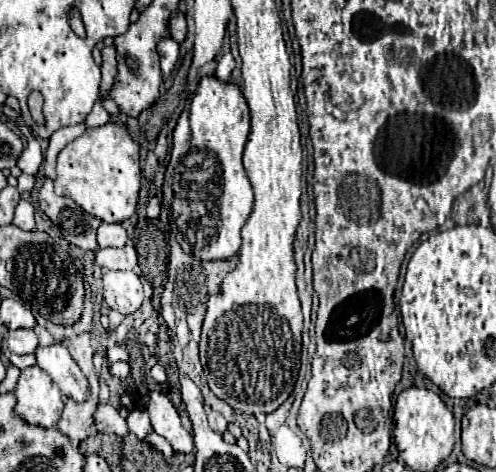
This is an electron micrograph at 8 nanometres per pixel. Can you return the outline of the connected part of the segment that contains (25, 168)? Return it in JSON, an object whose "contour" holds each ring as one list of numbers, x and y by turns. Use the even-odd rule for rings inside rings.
{"contour":[[26,125,19,126,21,133,27,140,26,148,22,152,22,156,18,158,18,168,24,174,36,174,40,170,42,164,42,150,40,150,40,142,34,138,31,130]]}

